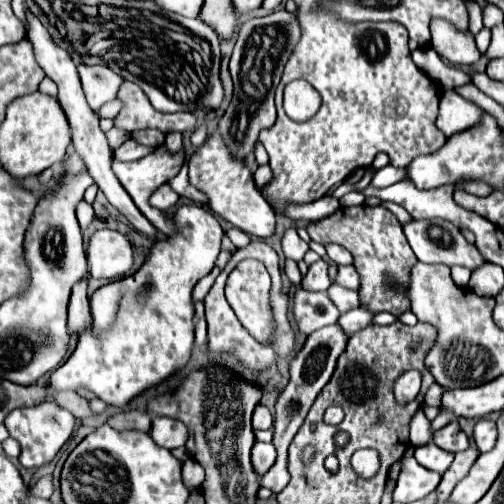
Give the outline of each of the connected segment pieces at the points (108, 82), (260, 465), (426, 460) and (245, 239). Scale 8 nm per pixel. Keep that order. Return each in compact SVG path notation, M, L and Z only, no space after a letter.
M80 64L78 74L80 74L82 86L84 86L86 100L88 100L90 108L94 108L94 110L98 110L104 102L114 100L118 88L122 84L122 78L104 66Z
M256 442L252 448L252 464L256 466L258 474L268 472L276 462L276 448L274 444L266 444L266 442Z
M434 442L426 444L426 446L420 446L416 448L414 452L414 458L424 466L424 468L430 468L430 470L436 470L436 472L446 472L454 460L454 454L448 452L448 450L440 450Z
M231 228L226 233L237 248L242 248L250 243L249 236L238 228Z

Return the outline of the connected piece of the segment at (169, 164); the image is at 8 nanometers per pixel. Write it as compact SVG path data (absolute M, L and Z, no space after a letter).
M158 146L152 154L148 154L146 158L140 158L140 160L136 160L136 162L120 162L120 160L116 160L116 158L112 158L112 170L116 175L116 178L120 180L120 184L126 188L126 192L132 196L132 200L134 200L134 204L138 206L138 210L162 232L162 234L172 234L172 232L178 232L178 226L176 226L176 222L170 218L170 216L166 216L162 210L156 210L154 206L150 206L150 196L156 192L156 188L158 186L162 186L164 182L168 182L172 176L176 176L178 174L178 170L182 168L182 164L184 164L184 154L180 152L180 154L170 154L170 152L166 152L166 148L164 146Z

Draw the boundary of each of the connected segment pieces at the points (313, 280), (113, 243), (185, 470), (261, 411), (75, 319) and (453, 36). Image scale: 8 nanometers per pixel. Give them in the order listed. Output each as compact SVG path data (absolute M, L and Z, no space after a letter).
M320 259L318 262L314 262L310 268L308 268L308 274L306 274L306 280L302 280L302 286L306 290L328 290L328 286L332 284L330 278L328 278L328 264L324 260Z
M98 230L86 250L92 278L118 280L134 266L134 250L128 238L116 230Z
M188 458L182 466L182 480L184 480L186 488L190 488L190 490L200 488L204 482L204 468L196 460Z
M256 406L254 416L252 416L252 426L254 430L270 430L272 428L272 414L268 412L266 406Z
M82 278L74 288L68 302L68 330L76 336L90 324L90 310L88 310L88 296L86 296L88 278Z
M432 20L432 48L452 64L474 64L480 58L480 52L474 44L470 32L460 32L450 26L446 20Z

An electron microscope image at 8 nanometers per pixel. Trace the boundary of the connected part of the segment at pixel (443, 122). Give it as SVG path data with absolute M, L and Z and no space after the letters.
M444 90L440 98L440 112L436 118L436 128L446 138L450 138L452 134L464 132L480 124L482 116L484 116L484 110L478 104L462 98L454 90Z

